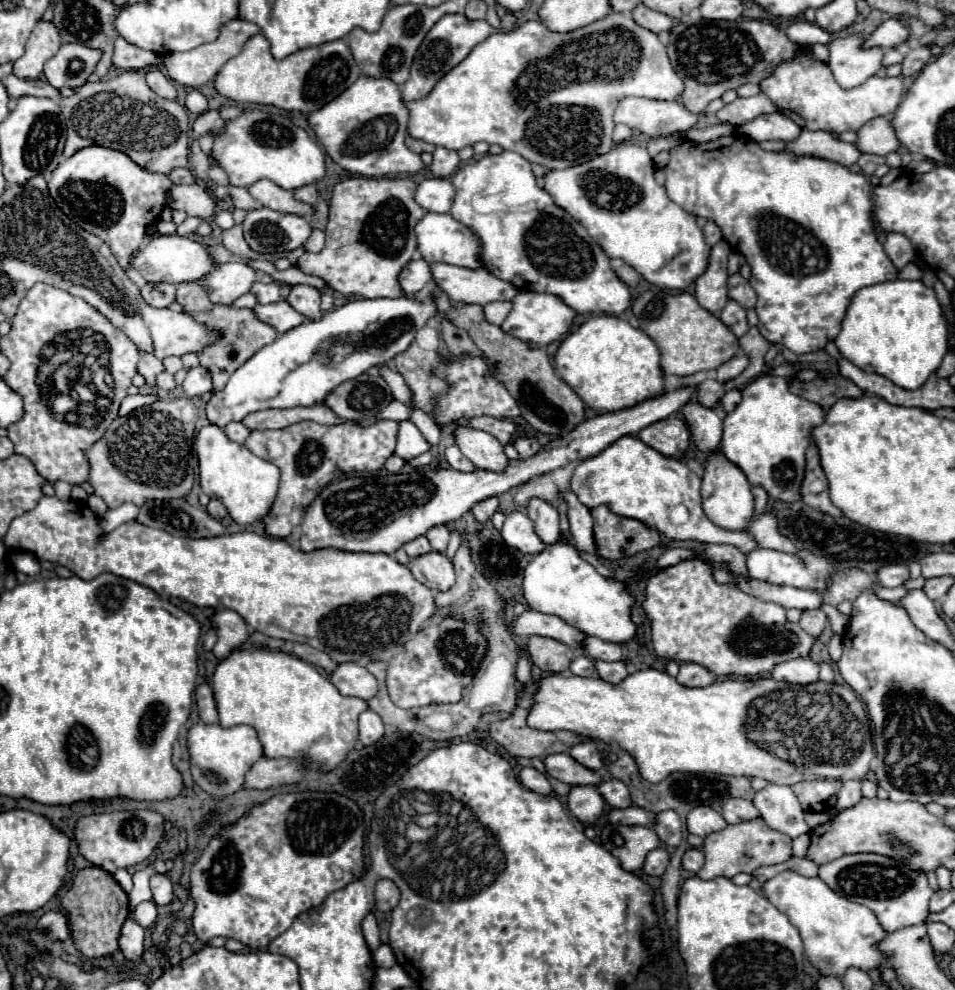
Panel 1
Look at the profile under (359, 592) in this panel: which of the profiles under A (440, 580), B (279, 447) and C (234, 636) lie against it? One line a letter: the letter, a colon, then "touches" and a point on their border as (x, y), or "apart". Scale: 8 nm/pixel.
A: touches (418, 580)
B: touches (276, 537)
C: touches (238, 615)

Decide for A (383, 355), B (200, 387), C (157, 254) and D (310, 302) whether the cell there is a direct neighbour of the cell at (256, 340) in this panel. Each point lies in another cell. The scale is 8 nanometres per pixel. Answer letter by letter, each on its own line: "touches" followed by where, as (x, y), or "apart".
A: touches (244, 363)
B: touches (208, 373)
C: touches (187, 281)
D: apart

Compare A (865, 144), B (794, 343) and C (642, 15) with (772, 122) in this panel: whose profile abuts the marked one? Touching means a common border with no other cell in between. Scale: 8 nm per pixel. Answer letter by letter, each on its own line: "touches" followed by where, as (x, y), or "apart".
A: apart
B: touches (745, 136)
C: apart

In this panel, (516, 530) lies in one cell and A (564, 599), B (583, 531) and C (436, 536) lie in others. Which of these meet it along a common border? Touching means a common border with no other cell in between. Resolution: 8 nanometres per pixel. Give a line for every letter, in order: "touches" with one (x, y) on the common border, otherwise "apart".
A: touches (540, 550)
B: apart
C: apart

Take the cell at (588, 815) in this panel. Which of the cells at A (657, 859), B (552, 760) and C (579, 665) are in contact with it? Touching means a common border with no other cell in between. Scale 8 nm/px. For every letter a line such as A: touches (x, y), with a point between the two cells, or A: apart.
A: apart
B: touches (585, 784)
C: apart

